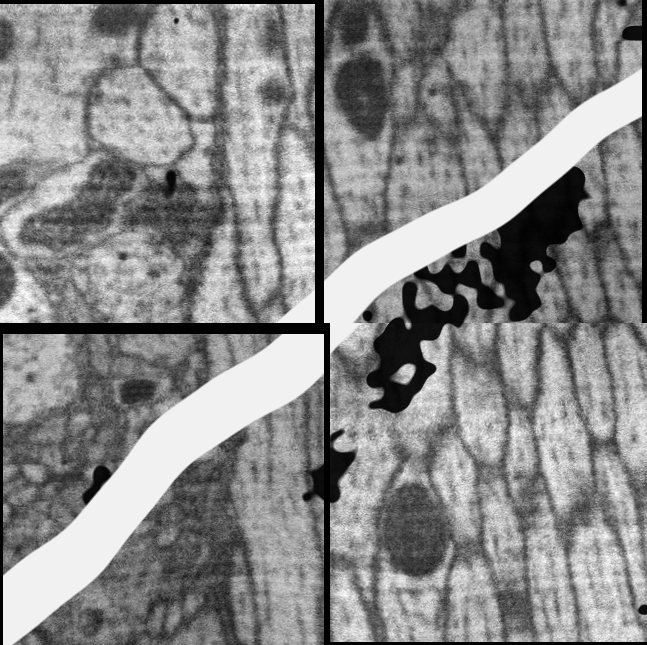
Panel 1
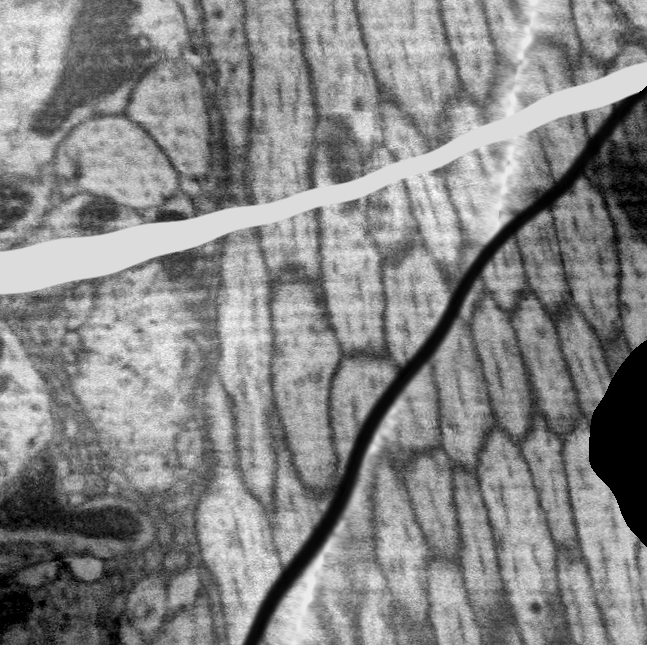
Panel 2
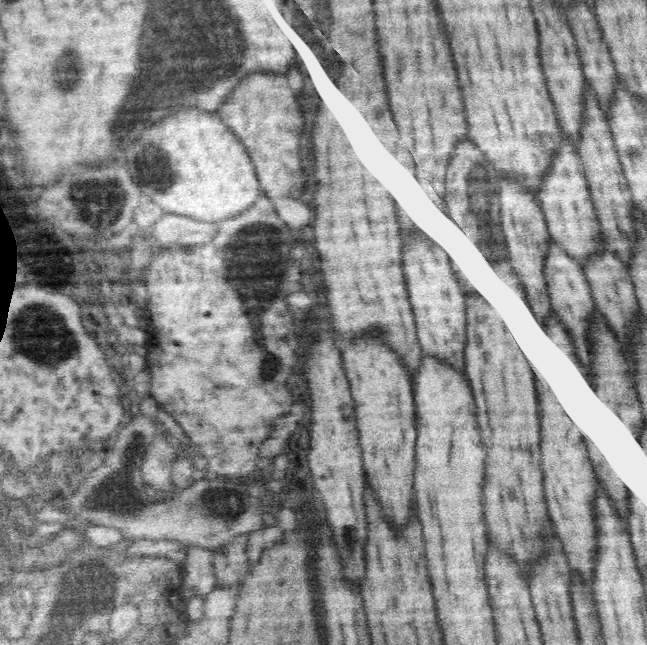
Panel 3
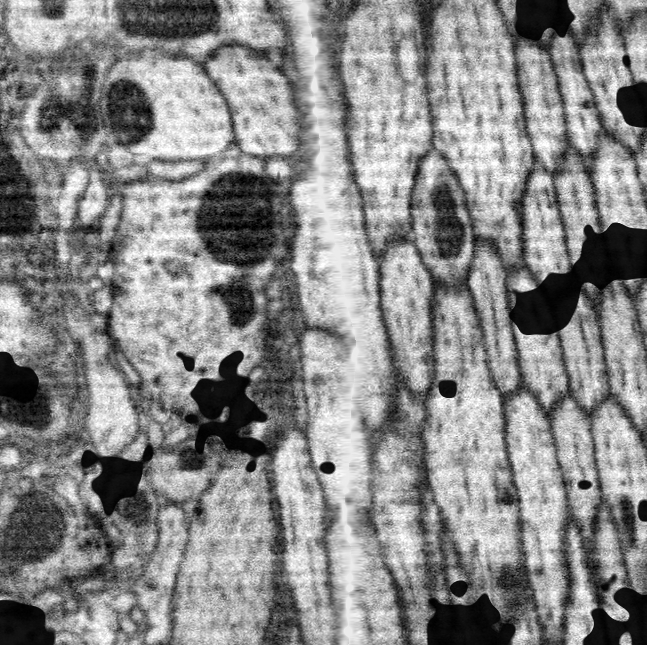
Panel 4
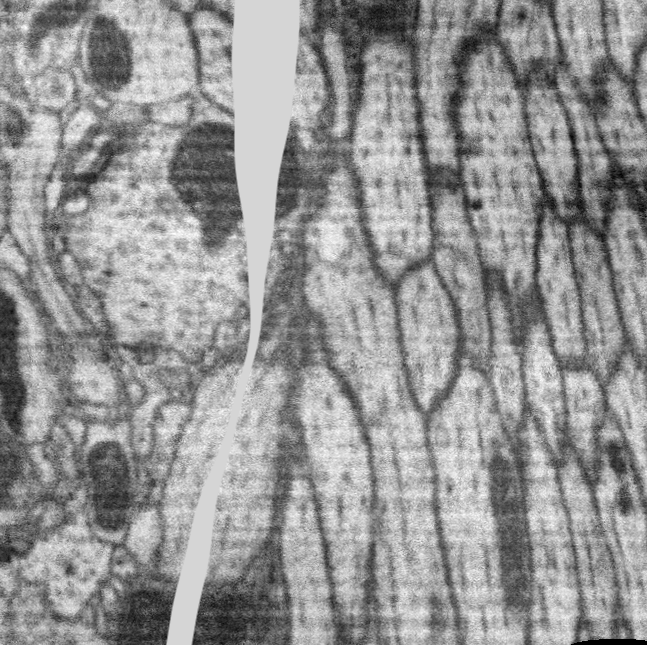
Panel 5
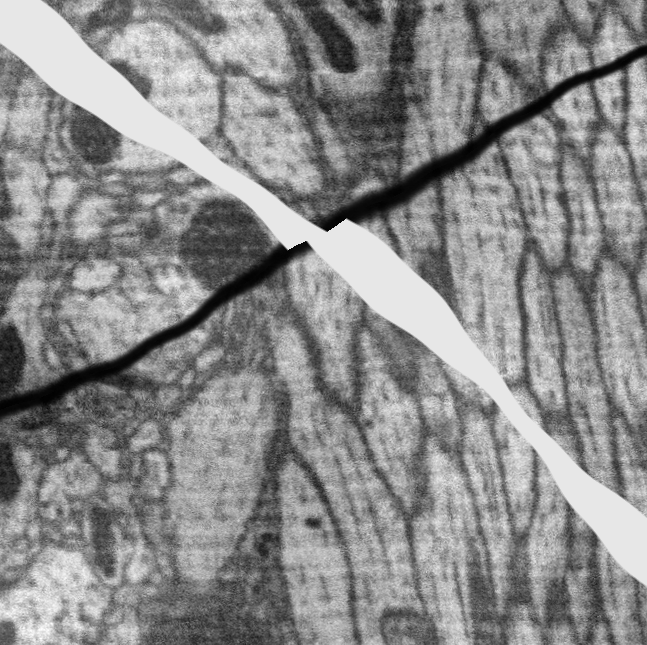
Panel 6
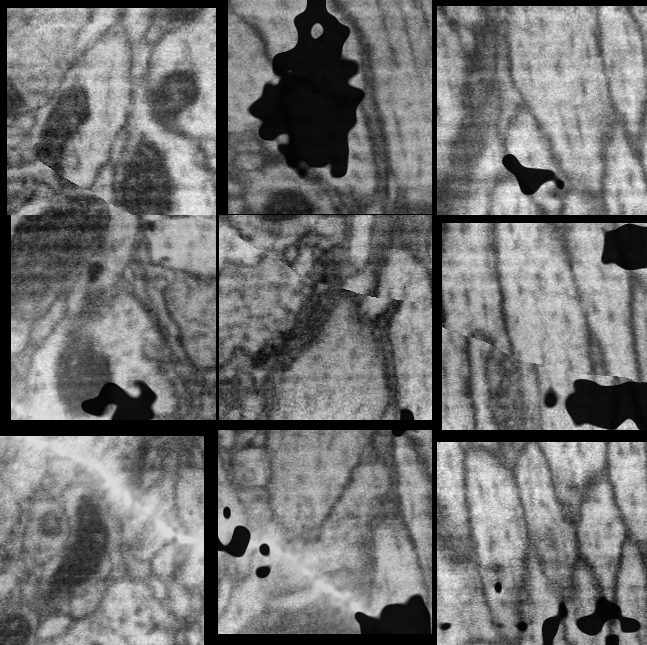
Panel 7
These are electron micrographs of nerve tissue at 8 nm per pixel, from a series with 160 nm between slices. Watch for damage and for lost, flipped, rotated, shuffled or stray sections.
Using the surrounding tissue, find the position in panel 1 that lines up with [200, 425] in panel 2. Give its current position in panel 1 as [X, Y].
[219, 358]

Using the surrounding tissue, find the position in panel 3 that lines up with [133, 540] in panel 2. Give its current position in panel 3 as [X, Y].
[215, 523]

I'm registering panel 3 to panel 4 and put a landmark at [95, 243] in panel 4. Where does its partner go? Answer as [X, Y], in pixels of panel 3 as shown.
[131, 292]

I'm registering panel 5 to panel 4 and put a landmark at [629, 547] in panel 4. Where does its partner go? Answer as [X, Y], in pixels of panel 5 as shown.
[623, 533]

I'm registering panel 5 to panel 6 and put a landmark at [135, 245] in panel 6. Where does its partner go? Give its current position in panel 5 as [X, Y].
[138, 166]

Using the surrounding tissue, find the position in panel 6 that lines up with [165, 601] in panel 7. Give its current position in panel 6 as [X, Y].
[83, 565]

